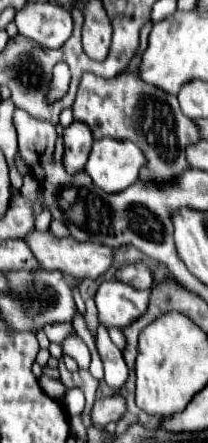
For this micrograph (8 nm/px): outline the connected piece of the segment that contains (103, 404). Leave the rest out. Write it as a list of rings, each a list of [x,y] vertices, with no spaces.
[[[113,393],[107,397],[101,397],[93,405],[93,423],[95,425],[107,425],[109,421],[119,421],[127,409],[127,401],[121,393]]]

